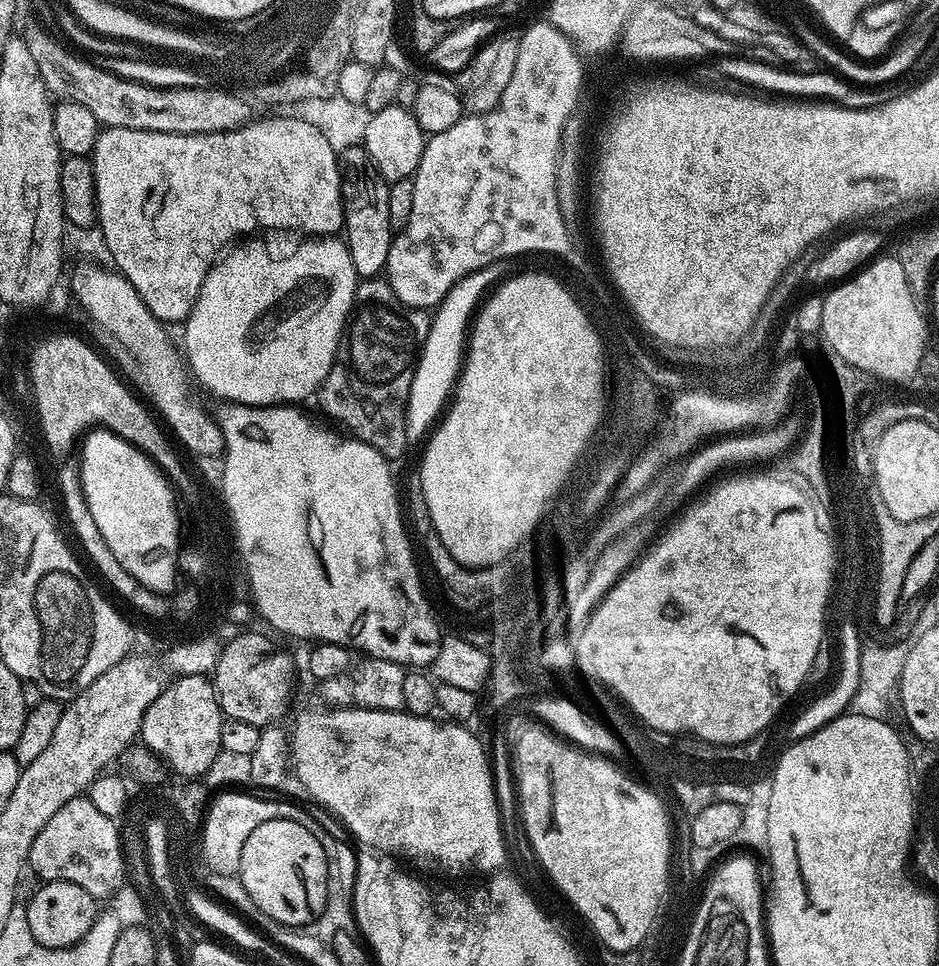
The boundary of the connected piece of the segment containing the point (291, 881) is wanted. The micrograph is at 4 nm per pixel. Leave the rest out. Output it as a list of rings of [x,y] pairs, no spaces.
[[[264,820],[242,846],[238,883],[254,898],[258,910],[290,927],[311,925],[315,916],[325,915],[327,876],[327,856],[319,839],[293,820]]]

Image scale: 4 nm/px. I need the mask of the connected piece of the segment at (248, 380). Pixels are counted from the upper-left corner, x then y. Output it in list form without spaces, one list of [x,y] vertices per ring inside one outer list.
[[[308,238],[305,241],[305,244],[298,245],[289,256],[280,256],[277,260],[271,260],[258,245],[248,244],[252,242],[244,242],[236,246],[241,246],[241,248],[233,247],[223,259],[213,264],[206,274],[206,278],[202,282],[202,290],[196,299],[196,305],[193,306],[192,313],[189,314],[188,319],[183,321],[182,324],[182,328],[184,328],[182,352],[186,357],[187,367],[190,369],[195,383],[197,380],[206,391],[213,392],[214,395],[228,400],[224,402],[254,404],[257,406],[295,405],[297,402],[304,402],[300,400],[306,399],[307,396],[315,397],[319,393],[320,387],[324,385],[324,379],[330,374],[332,363],[336,360],[336,351],[339,350],[342,337],[346,332],[346,325],[354,312],[351,298],[356,294],[358,277],[354,270],[354,262],[350,258],[350,250],[343,239]]]

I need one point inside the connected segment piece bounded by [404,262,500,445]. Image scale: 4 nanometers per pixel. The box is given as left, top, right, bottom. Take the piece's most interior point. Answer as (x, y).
(438, 352)

